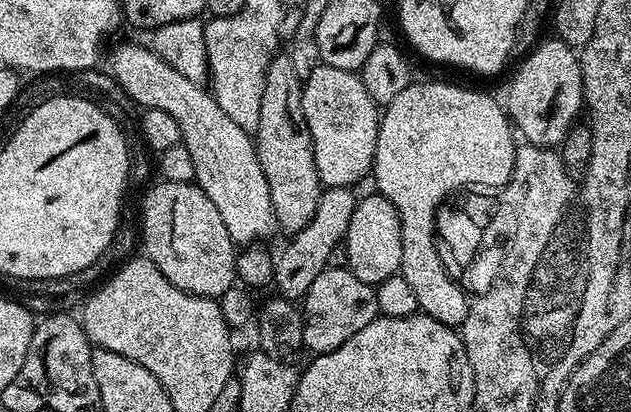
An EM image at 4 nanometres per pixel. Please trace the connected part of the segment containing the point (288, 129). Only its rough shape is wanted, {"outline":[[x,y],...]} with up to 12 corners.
{"outline":[[275,53],[254,148],[279,228],[292,236],[324,190],[303,80]]}

